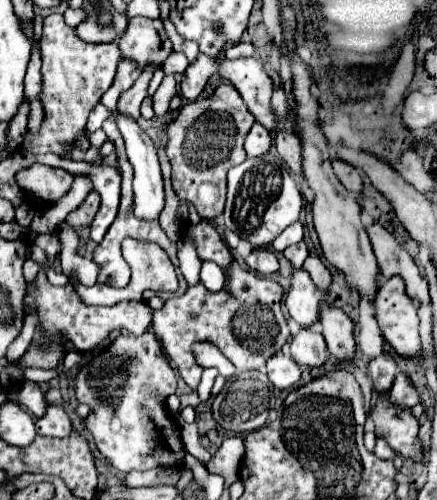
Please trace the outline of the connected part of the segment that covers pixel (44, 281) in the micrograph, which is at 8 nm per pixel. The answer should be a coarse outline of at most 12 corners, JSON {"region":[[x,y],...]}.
{"region":[[43,265],[29,287],[47,333],[93,351],[111,331],[143,335],[147,303],[85,305],[71,285],[51,285]]}

